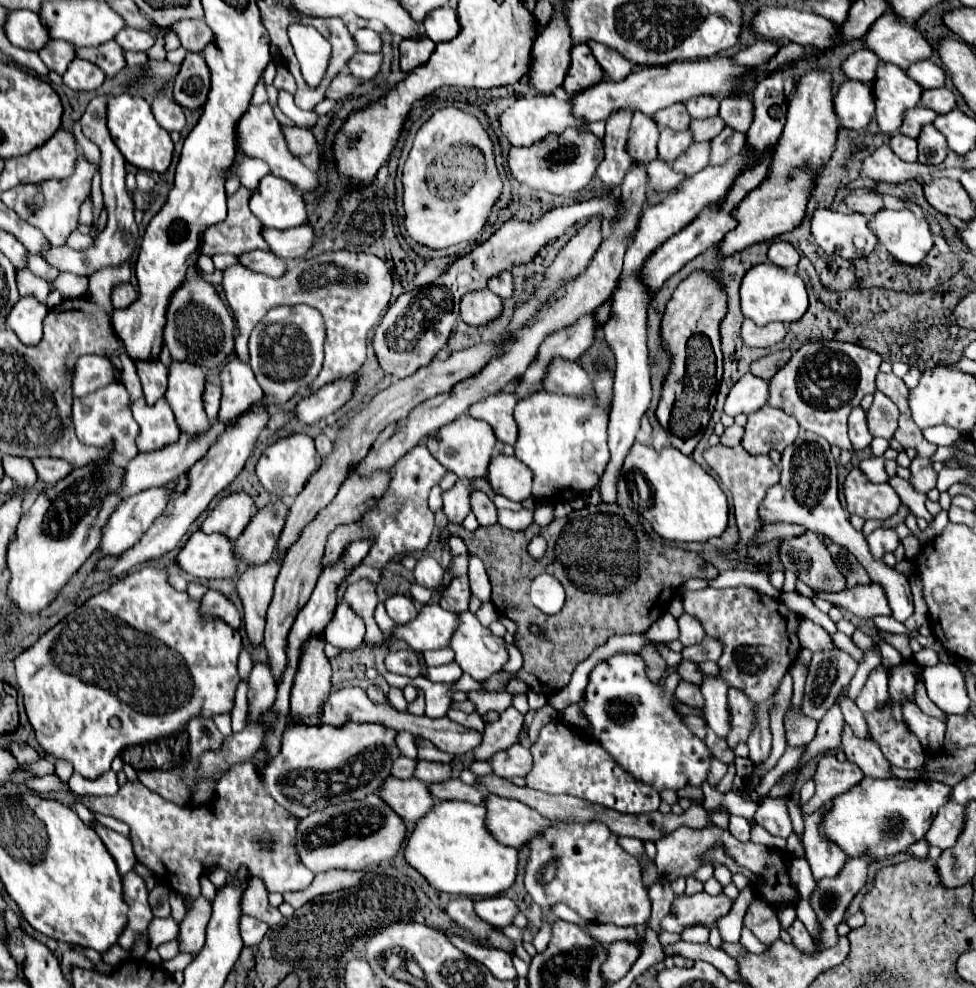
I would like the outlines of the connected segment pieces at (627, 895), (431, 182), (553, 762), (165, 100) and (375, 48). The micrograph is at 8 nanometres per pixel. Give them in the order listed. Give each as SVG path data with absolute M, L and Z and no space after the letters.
M554 820L544 832L528 842L524 886L532 900L548 910L562 902L584 920L598 924L644 924L650 918L648 888L642 882L642 866L620 844L618 836L592 820L588 824Z
M454 106L440 108L418 130L410 156L404 164L404 210L406 234L430 248L448 248L464 240L472 240L486 226L490 210L502 196L502 178L494 160L494 140L480 124L480 120Z
M562 720L548 722L540 730L540 738L534 746L530 746L530 750L534 756L534 766L532 772L526 776L526 786L534 790L548 794L570 794L628 814L656 812L662 802L660 794L654 788L632 780L632 776L620 770L620 766L612 758L608 758L594 740L584 740Z
M156 96L152 102L152 112L156 122L168 130L168 132L180 132L184 128L184 110L180 104L174 102L174 98L168 96Z
M362 28L354 36L356 36L356 46L360 48L360 52L382 52L382 38L378 32L370 28Z

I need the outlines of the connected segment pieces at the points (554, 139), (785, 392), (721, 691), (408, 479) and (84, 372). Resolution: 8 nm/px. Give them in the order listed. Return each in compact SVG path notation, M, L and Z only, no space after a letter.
M570 128L562 136L548 136L540 144L532 144L528 148L510 148L510 172L518 178L520 184L534 190L546 190L552 194L572 194L584 188L594 172L596 166L604 160L604 146L598 136L588 132L576 132Z
M808 342L798 348L790 362L770 380L768 404L794 416L800 426L826 438L840 450L852 450L848 440L848 414L868 394L876 392L874 378L882 356L870 348L850 342Z
M704 678L704 684L700 686L704 692L704 720L708 722L708 726L720 736L720 738L728 738L730 734L730 708L728 708L728 684L722 678Z
M418 444L412 452L404 454L390 470L390 486L384 496L380 496L380 500L376 500L376 504L368 512L364 512L360 520L352 524L340 524L334 532L328 534L322 566L336 564L352 542L366 538L372 540L372 548L362 564L368 564L372 568L386 568L390 562L394 562L396 556L422 552L428 546L434 528L432 510L428 508L428 492L444 476L444 472L446 468L430 456L426 444Z
M80 356L76 362L74 372L74 396L88 396L96 392L98 388L104 388L108 384L114 384L118 380L118 374L110 360L104 360L104 356Z

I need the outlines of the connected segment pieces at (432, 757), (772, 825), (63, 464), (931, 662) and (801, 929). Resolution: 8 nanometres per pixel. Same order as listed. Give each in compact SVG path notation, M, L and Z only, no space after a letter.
M418 740L418 760L430 760L430 762L452 762L454 754L440 752L432 742Z
M764 800L756 812L756 824L766 828L772 836L788 838L792 834L792 822L784 800Z
M38 458L34 462L34 468L38 472L38 481L49 487L72 472L72 466L66 460L58 460L58 458Z
M924 648L922 652L918 652L918 654L914 654L914 660L920 664L920 666L936 666L938 662L940 662L940 658L938 658L938 654L934 652L934 650L930 650L930 648Z
M794 920L794 922L792 922L792 926L788 928L788 932L790 932L790 936L794 938L796 948L800 948L800 950L814 950L812 938L810 938L810 934L808 934L806 926L804 926L800 920Z

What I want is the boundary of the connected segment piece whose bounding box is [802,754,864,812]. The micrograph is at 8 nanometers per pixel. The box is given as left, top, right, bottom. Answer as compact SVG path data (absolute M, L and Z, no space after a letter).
M826 754L818 762L818 770L816 770L816 776L814 776L816 792L802 806L802 812L820 810L822 806L826 806L838 794L844 794L850 788L854 788L862 778L864 778L864 774L860 772L860 768L856 764L852 764L848 760L840 762L834 754Z

